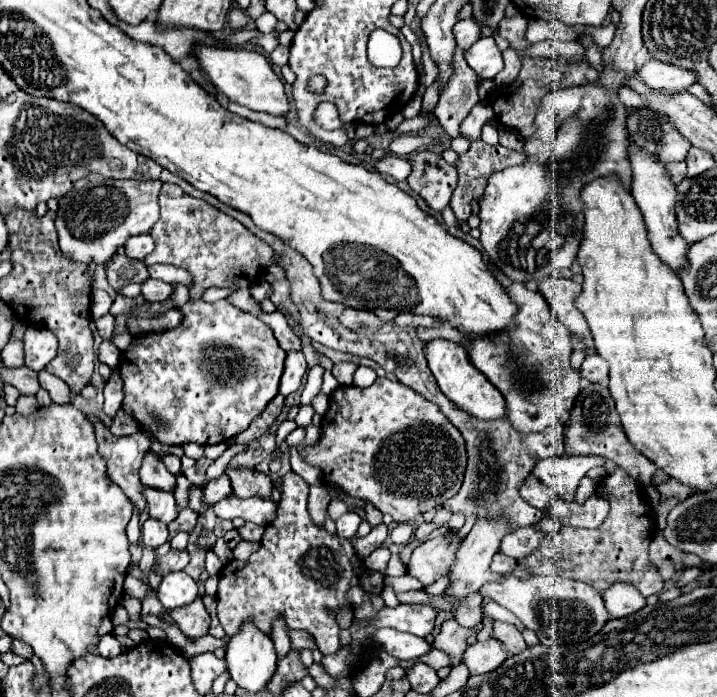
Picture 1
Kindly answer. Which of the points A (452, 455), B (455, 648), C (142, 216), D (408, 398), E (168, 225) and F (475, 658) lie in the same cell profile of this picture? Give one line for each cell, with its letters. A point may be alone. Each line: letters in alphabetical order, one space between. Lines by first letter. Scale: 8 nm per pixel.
A D
B
C
E
F

